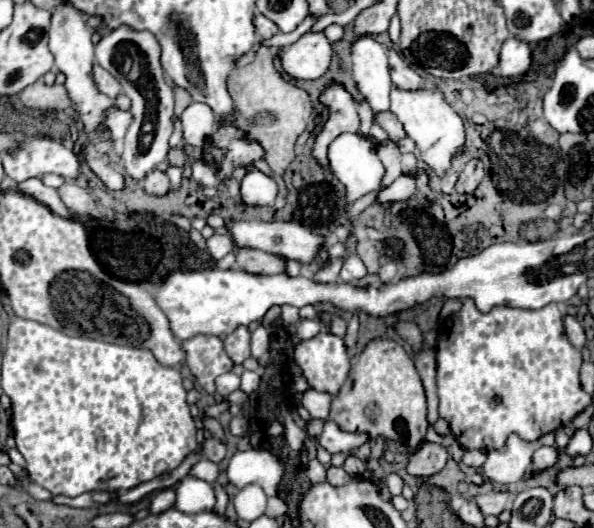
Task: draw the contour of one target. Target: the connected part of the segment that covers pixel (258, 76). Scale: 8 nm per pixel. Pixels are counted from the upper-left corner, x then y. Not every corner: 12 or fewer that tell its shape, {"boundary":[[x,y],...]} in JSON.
{"boundary":[[262,45],[228,77],[234,123],[280,177],[312,117]]}

